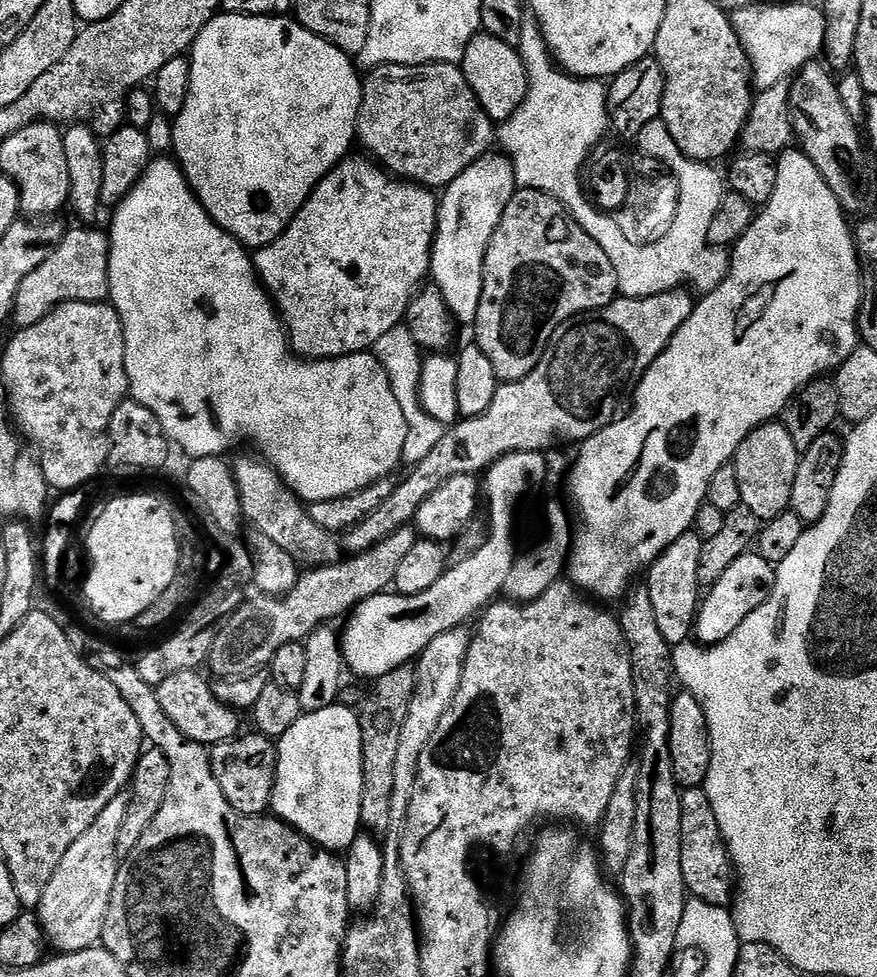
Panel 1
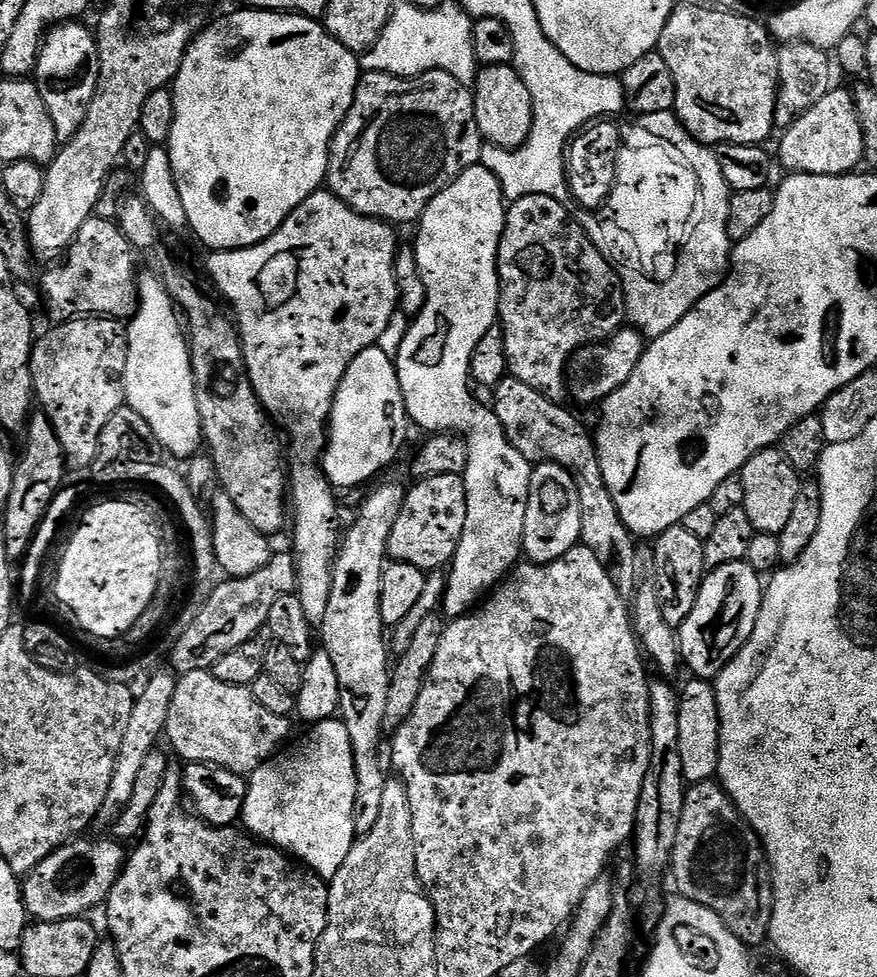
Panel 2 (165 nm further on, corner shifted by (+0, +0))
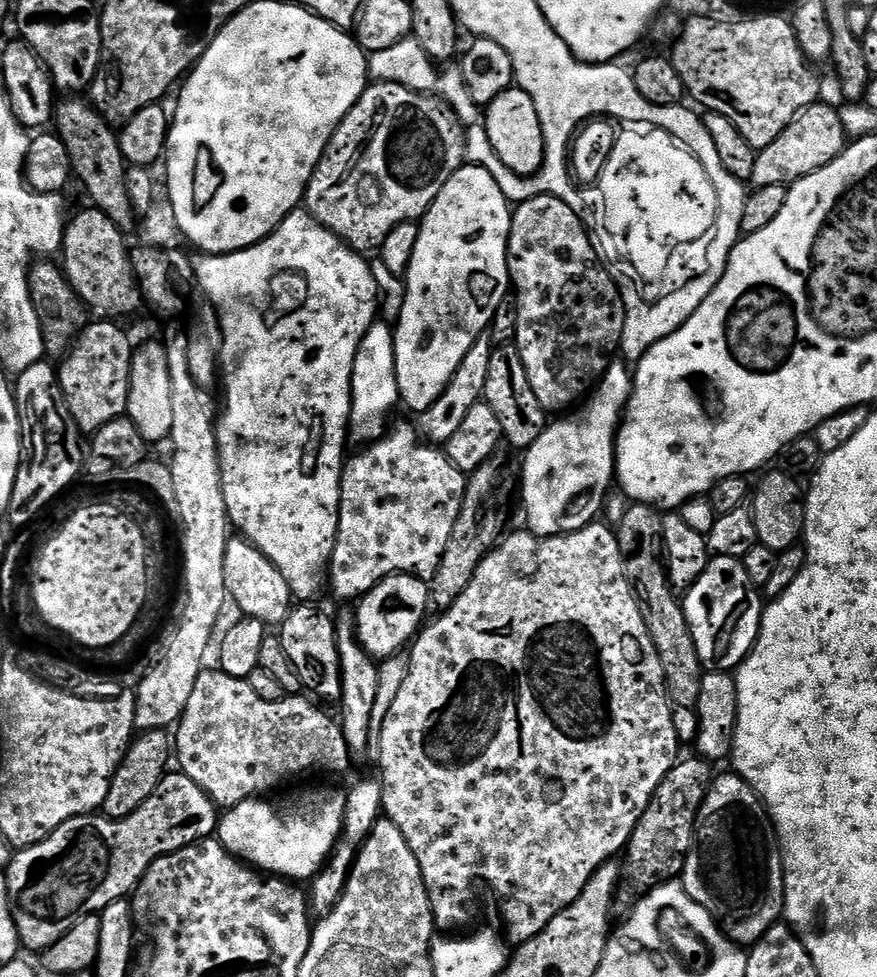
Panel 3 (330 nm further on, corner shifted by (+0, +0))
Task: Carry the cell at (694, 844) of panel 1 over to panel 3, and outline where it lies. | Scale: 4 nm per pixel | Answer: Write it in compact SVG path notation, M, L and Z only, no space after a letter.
M735 774L717 775L708 787L696 816L696 845L686 858L682 883L686 894L698 902L722 925L722 931L737 946L755 946L764 935L781 923L784 915L784 859L768 809L760 795Z

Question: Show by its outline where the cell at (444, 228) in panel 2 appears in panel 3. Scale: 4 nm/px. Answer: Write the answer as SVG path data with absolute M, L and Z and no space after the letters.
M465 163L463 168L458 169L453 174L450 182L446 182L446 186L442 186L442 190L438 190L438 198L434 198L434 202L428 207L428 213L419 221L420 237L414 246L414 258L410 258L410 266L406 273L406 279L403 281L405 304L402 306L399 320L394 324L398 390L403 407L408 407L412 414L422 413L430 406L434 406L434 402L438 402L438 398L442 394L442 390L446 390L450 378L454 378L454 370L458 370L458 366L462 366L462 358L466 358L466 354L470 354L470 346L474 346L474 342L481 339L491 329L492 319L498 306L502 306L502 302L509 299L508 239L510 238L512 214L513 209L510 207L510 201L504 197L502 190L498 190L498 182L494 182L490 170L482 170L478 166Z

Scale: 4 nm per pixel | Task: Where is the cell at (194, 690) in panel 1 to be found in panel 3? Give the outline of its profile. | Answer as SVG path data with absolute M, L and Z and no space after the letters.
M205 670L198 674L190 702L179 724L174 728L174 760L179 771L185 772L202 790L208 792L217 809L227 810L253 798L264 798L279 784L308 772L316 767L320 772L344 772L354 763L351 750L344 737L343 727L336 724L320 708L304 700L303 695L285 695L278 702L266 702L258 698L247 680L230 678L230 674L219 670Z

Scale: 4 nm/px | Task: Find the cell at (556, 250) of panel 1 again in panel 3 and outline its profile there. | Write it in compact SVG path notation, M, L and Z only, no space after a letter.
M547 194L523 200L520 204L515 205L510 226L510 238L508 239L508 279L514 289L514 303L516 305L514 346L520 351L522 366L526 366L526 378L530 378L530 387L534 389L534 398L538 398L545 413L553 414L552 412L560 411L563 413L565 410L579 405L595 389L606 374L606 370L617 359L618 353L621 351L620 343L626 326L624 299L620 297L618 286L612 281L607 267L602 263L600 253L596 251L593 237L590 235L585 221L578 214L574 214L574 210L570 210L570 206L566 206L566 202L562 202L562 198L554 198Z

